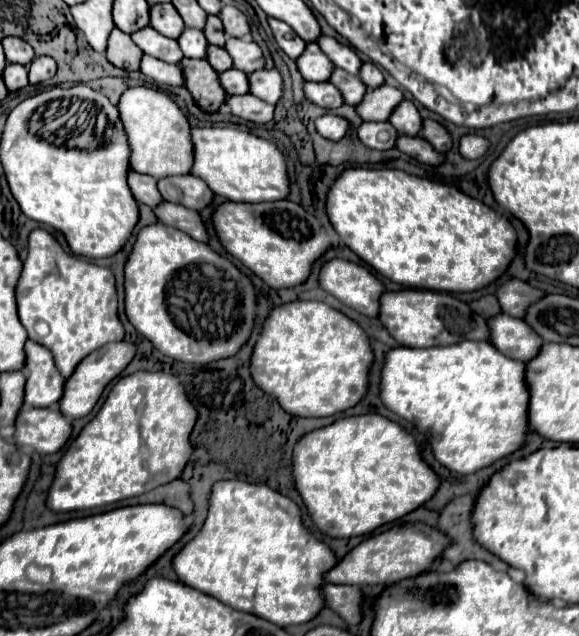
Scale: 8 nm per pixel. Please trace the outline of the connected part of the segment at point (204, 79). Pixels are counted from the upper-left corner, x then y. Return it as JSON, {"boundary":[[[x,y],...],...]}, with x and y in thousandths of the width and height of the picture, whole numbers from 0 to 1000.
{"boundary":[[[316,91],[309,97],[316,113],[316,135],[333,151],[337,164],[354,176],[371,176],[389,157],[389,142],[375,126],[375,113],[354,94]]]}

